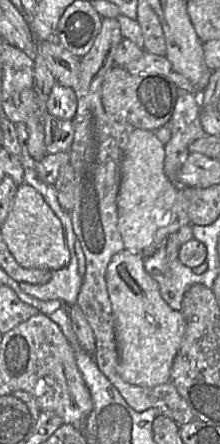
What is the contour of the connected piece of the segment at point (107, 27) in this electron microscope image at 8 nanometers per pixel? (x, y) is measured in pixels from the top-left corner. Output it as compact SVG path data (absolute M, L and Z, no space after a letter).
M102 18L100 31L91 49L79 60L78 83L72 88L76 94L78 104L76 114L72 119L75 130L74 138L68 151L70 157L69 163L73 168L75 181L74 206L70 214L74 233L86 257L86 271L83 275L83 283L75 304L81 308L94 332L94 358L100 371L118 389L128 405L137 412L143 412L149 408L156 408L161 415L169 417L181 426L191 422L194 419L194 414L170 382L154 387L140 387L126 382L118 372L119 358L115 341L114 315L107 288L106 271L113 256L125 249L122 236L118 229L117 201L122 181L124 150L131 133L136 128L129 123L115 120L106 113L102 104L101 88L105 74L111 67L115 66L114 54L122 38L118 18Z

